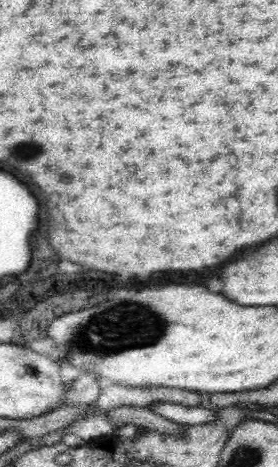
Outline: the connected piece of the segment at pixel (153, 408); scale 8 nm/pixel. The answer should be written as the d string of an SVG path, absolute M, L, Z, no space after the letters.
M155 401L148 404L147 408L153 414L158 414L167 420L187 426L207 424L216 417L211 411L199 405L197 407L186 407L169 401Z

